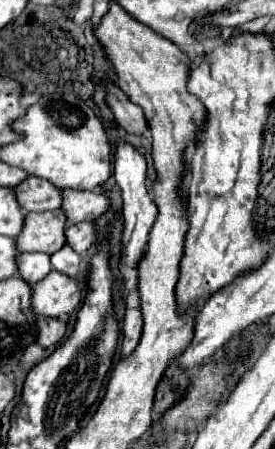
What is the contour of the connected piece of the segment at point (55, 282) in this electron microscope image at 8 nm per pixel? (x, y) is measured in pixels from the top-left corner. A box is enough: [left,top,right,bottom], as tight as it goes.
[32,270,82,316]

